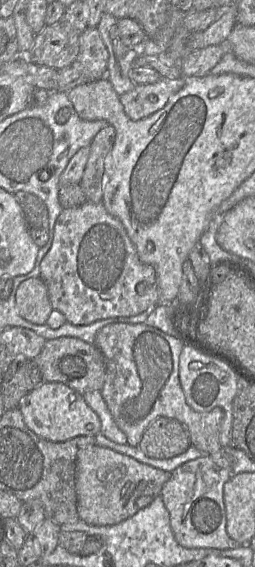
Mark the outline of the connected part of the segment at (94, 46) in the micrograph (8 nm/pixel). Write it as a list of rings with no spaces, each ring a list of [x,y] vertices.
[[[86,28],[79,36],[79,53],[71,66],[82,71],[88,82],[106,76],[109,54],[97,28]]]

